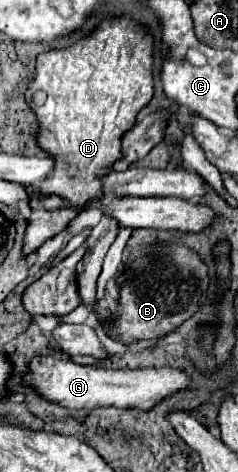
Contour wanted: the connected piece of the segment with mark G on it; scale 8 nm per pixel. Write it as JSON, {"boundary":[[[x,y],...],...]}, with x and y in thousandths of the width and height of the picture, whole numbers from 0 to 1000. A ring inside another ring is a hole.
{"boundary":[[[151,754],[126,771],[126,792],[101,801],[109,814],[143,818],[185,843],[227,847],[277,864],[403,864],[403,860],[496,860],[496,864],[639,864],[672,843],[773,826],[790,801],[773,788],[731,780],[580,780],[580,784],[462,784],[336,775],[303,763],[252,763],[218,754]]]}

